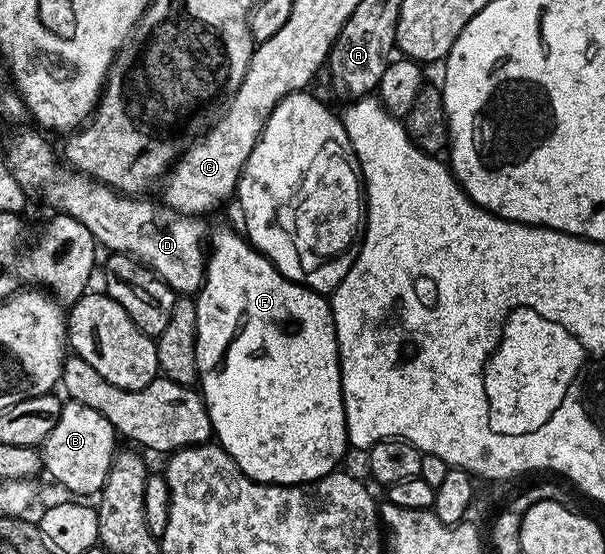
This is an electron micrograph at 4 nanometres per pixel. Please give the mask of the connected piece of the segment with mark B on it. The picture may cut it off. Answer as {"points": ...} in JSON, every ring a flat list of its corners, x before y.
{"points":[[67,399,60,410,60,418,56,418,56,426,52,426,48,438,40,445,40,464,56,483,63,484,70,491,67,493,90,498,90,495,101,493,119,444,112,422,108,422,100,410]]}

